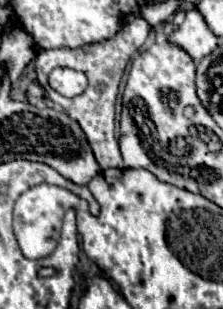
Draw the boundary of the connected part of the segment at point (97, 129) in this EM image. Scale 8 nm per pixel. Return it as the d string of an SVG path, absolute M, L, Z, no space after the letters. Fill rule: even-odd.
M128 18L128 22L124 22L124 30L120 30L120 34L116 34L116 38L108 38L108 40L96 42L92 46L80 46L76 50L38 50L38 56L36 56L38 82L44 86L50 100L60 104L72 116L72 120L76 120L80 124L80 128L84 130L84 134L88 138L88 144L92 146L92 152L94 152L94 158L96 158L100 170L124 168L122 156L118 150L118 142L114 138L114 102L116 102L122 72L124 72L130 56L144 44L146 36L148 36L148 22L144 22L144 18ZM56 66L66 66L66 68L84 72L88 78L88 88L80 96L74 96L74 98L56 94L48 86L48 74Z

